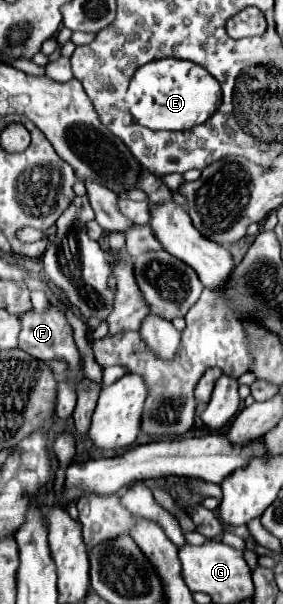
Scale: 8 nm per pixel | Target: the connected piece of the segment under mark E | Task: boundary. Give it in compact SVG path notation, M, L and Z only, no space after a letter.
M159 59L143 65L129 81L127 101L133 121L153 131L183 131L207 121L221 105L221 87L213 75L193 61Z

